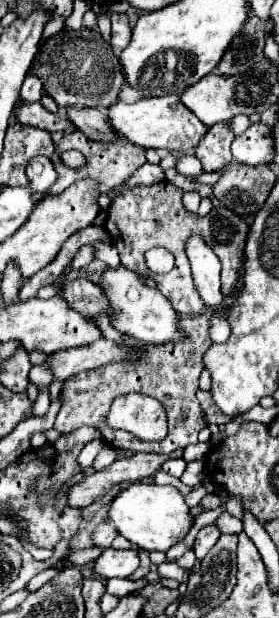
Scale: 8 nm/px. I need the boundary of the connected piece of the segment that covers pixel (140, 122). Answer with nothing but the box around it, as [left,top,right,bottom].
[110,94,208,152]

